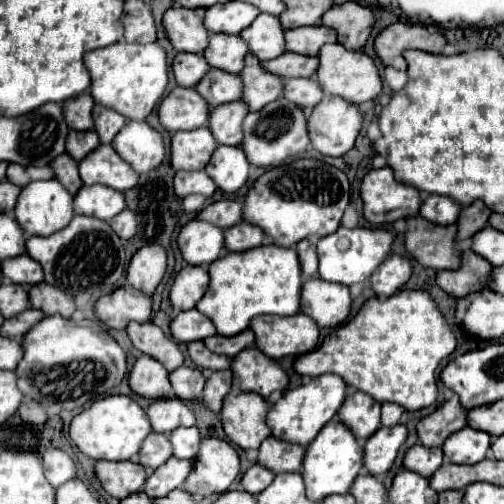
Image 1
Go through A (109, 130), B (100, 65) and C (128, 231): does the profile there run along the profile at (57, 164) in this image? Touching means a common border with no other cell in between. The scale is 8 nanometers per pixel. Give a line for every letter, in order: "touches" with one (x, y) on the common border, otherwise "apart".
A: apart
B: apart
C: apart

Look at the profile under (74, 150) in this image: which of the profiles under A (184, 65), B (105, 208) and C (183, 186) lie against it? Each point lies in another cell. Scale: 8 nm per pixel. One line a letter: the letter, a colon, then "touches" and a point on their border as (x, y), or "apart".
A: apart
B: apart
C: apart

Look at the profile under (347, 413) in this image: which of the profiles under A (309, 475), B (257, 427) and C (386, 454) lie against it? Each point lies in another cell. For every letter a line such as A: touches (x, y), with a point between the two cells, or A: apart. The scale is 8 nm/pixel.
A: touches (350, 430)
B: apart
C: touches (371, 435)

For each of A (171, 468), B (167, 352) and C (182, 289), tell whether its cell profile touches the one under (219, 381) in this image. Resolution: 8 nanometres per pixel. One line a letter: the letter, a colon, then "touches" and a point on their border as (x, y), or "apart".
A: apart
B: apart
C: apart

